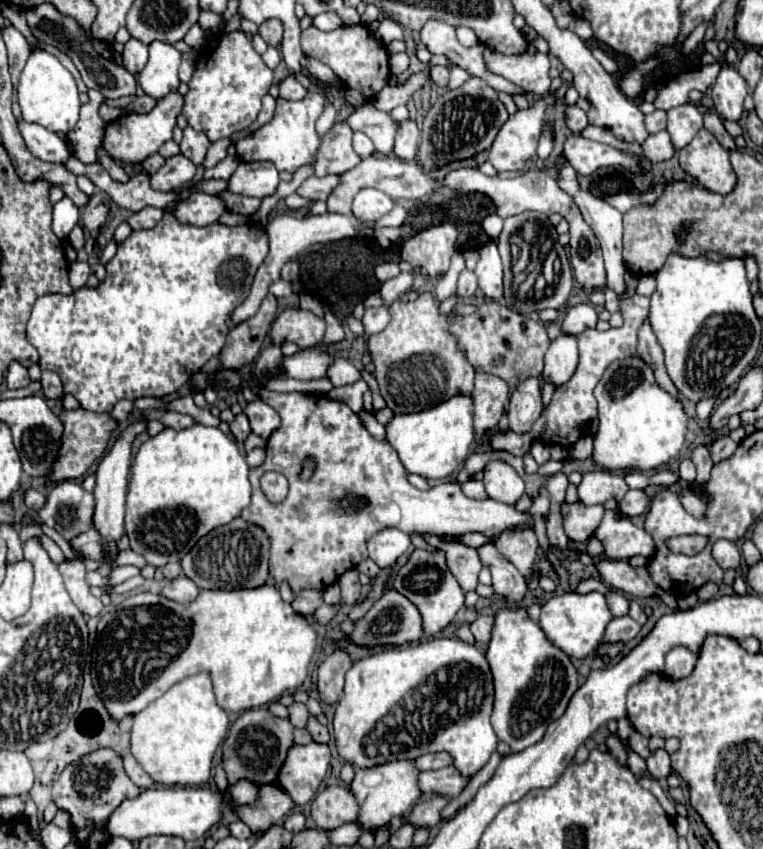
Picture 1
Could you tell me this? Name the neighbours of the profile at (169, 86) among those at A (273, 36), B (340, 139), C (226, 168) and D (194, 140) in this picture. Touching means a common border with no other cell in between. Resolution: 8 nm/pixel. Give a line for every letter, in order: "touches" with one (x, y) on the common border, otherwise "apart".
A: apart
B: apart
C: apart
D: apart

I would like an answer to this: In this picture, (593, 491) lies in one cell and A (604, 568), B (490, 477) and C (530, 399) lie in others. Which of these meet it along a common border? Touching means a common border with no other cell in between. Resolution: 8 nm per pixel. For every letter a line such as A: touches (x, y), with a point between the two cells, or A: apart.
A: apart
B: apart
C: apart

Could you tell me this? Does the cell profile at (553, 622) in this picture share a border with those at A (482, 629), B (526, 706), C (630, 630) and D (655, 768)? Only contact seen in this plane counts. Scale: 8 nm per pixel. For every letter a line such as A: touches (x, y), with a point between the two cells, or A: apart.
A: apart
B: touches (553, 643)
C: touches (605, 628)
D: apart

